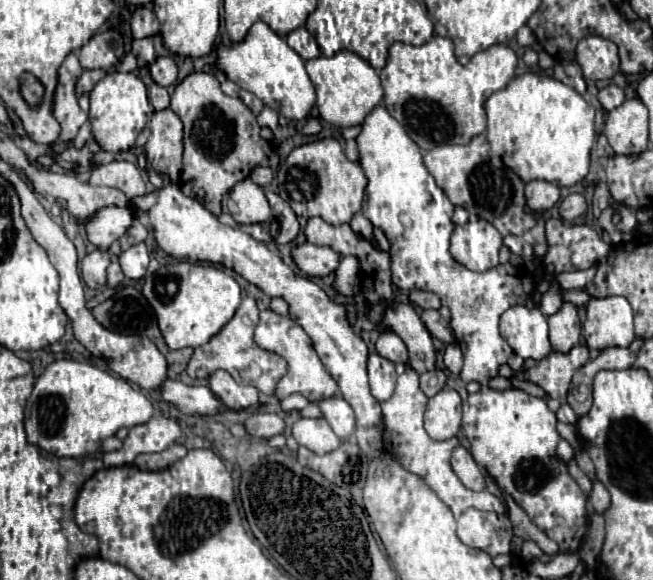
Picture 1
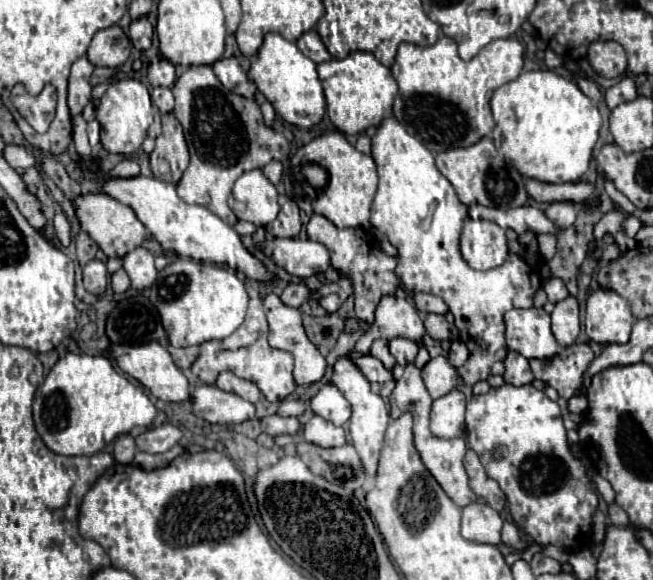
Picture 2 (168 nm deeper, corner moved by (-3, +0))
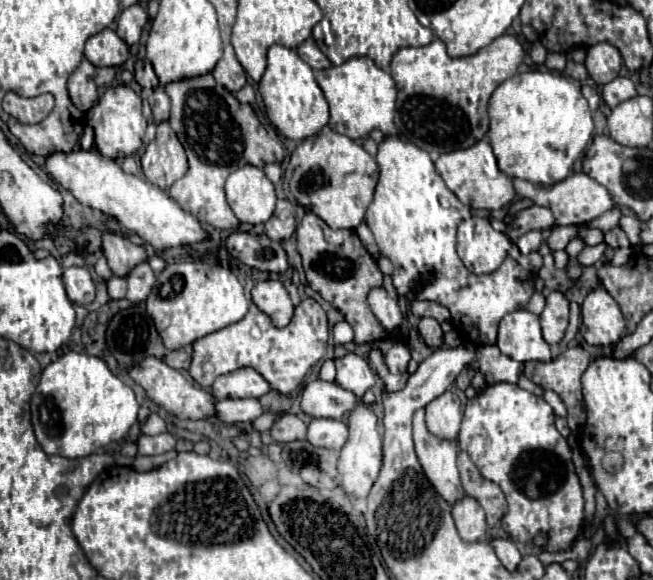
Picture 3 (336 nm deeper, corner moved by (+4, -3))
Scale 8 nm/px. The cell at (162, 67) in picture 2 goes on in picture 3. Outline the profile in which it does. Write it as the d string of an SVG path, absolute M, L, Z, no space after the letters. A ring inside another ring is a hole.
M136 60L134 78L142 88L156 88L158 86L158 78L156 78L152 64L148 60Z

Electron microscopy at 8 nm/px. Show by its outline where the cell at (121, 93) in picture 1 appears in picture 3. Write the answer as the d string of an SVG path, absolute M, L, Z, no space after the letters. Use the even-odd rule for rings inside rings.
M112 86L108 88L98 104L86 112L88 124L94 128L94 144L98 152L106 158L126 158L132 156L140 146L146 132L146 118L142 114L140 96L128 86Z

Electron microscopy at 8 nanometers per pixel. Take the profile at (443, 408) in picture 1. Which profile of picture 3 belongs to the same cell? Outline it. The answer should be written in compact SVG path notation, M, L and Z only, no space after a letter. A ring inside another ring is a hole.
M444 392L426 406L426 426L430 432L444 440L454 440L458 436L462 422L460 398L454 392Z

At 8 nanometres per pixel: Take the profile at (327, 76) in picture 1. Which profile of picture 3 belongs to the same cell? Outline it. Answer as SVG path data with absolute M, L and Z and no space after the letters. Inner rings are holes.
M358 56L346 60L342 66L330 66L316 72L316 80L330 104L330 128L352 140L366 138L372 130L382 130L384 134L394 134L394 106L396 106L396 84L394 78L378 68L370 58Z

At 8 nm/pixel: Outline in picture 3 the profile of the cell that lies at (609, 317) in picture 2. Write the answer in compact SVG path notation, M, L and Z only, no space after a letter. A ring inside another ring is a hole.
M594 288L582 302L580 332L588 344L610 346L624 336L624 316L606 288Z

